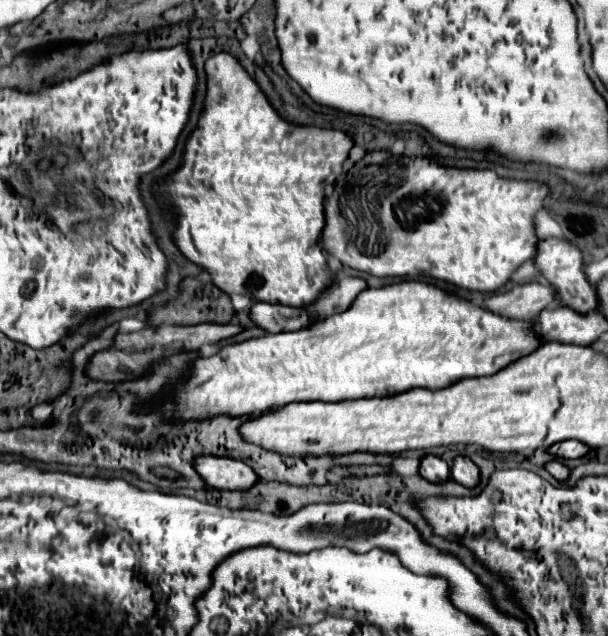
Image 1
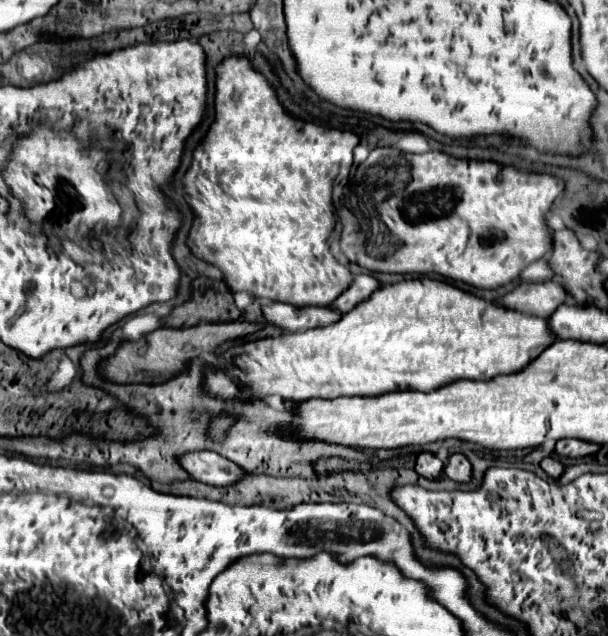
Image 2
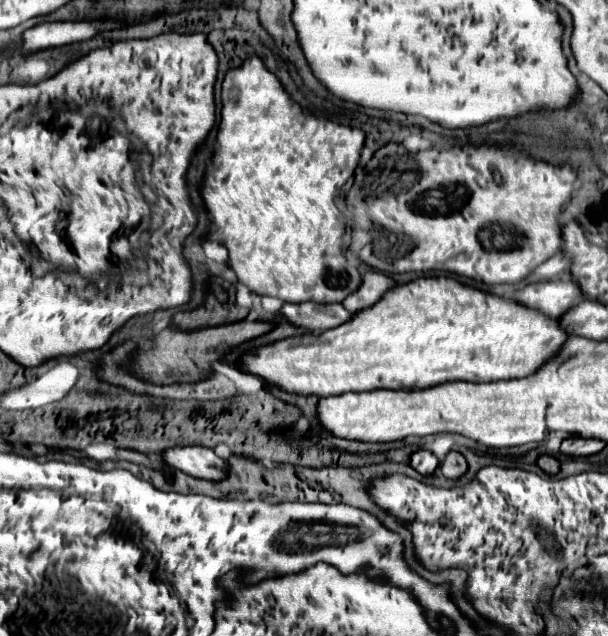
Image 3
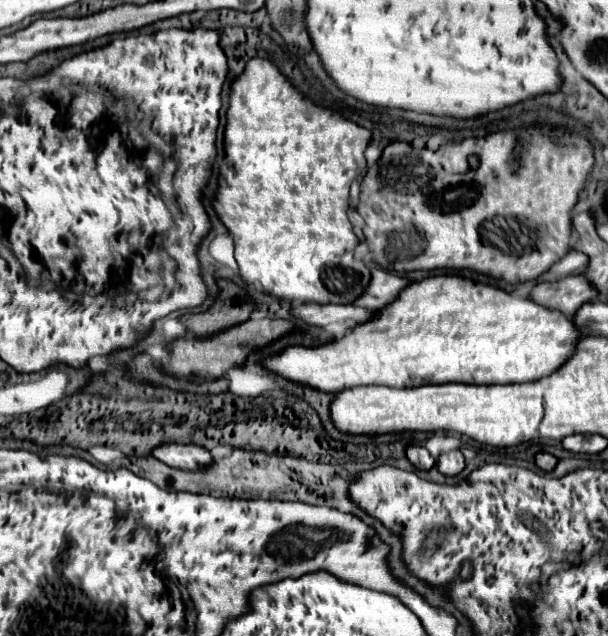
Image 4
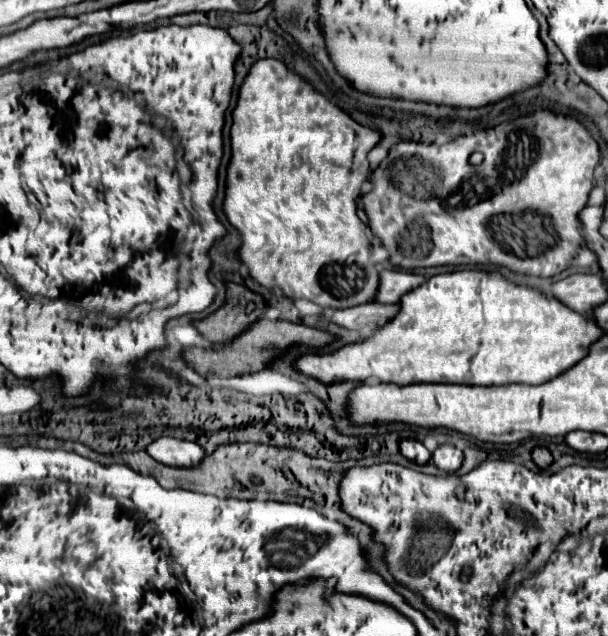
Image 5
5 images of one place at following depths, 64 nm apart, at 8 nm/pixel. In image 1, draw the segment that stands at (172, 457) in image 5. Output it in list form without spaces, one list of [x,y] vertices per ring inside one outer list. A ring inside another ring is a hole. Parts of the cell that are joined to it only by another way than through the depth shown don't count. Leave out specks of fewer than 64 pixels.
[[[198,456],[194,462],[194,470],[200,474],[204,484],[218,490],[250,488],[258,478],[240,460],[218,458],[218,456]]]

